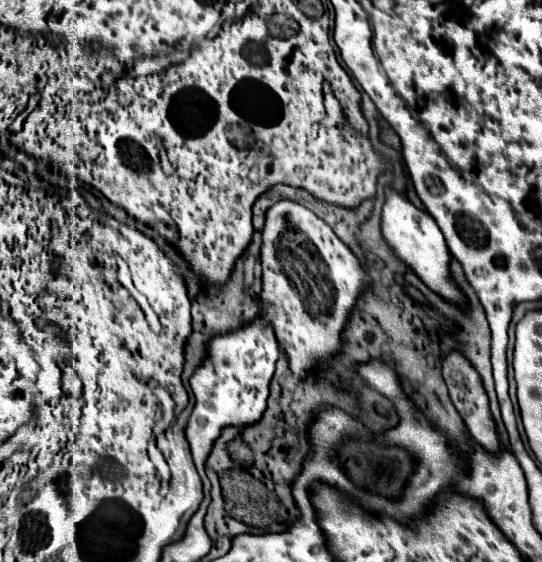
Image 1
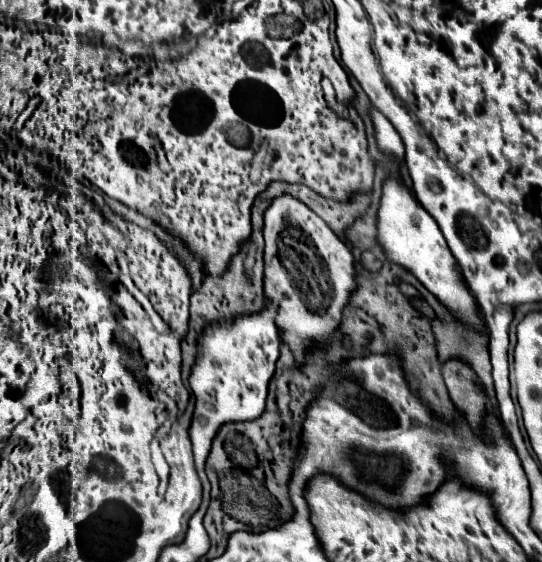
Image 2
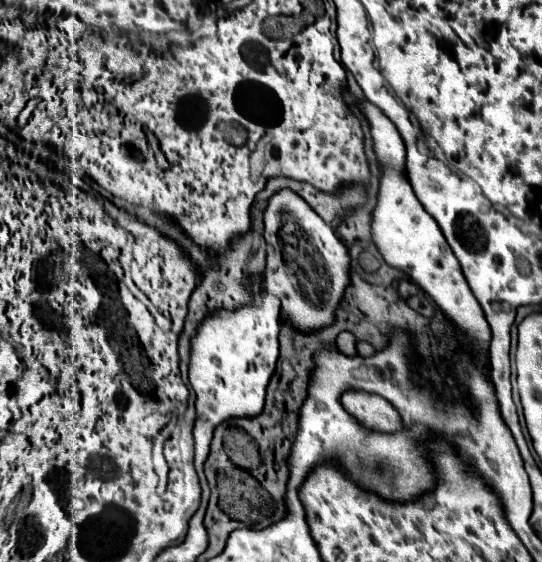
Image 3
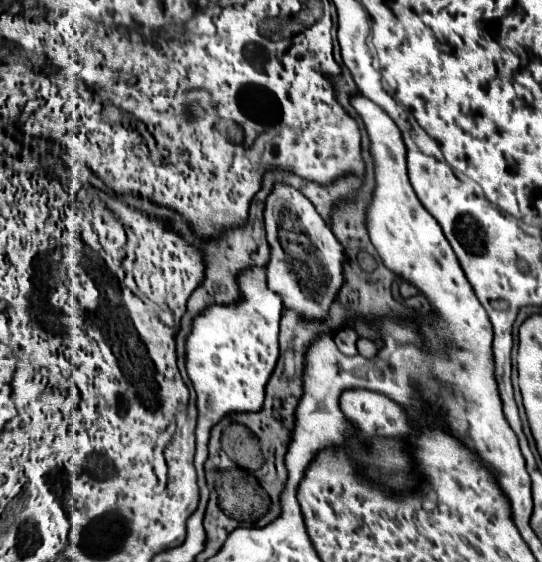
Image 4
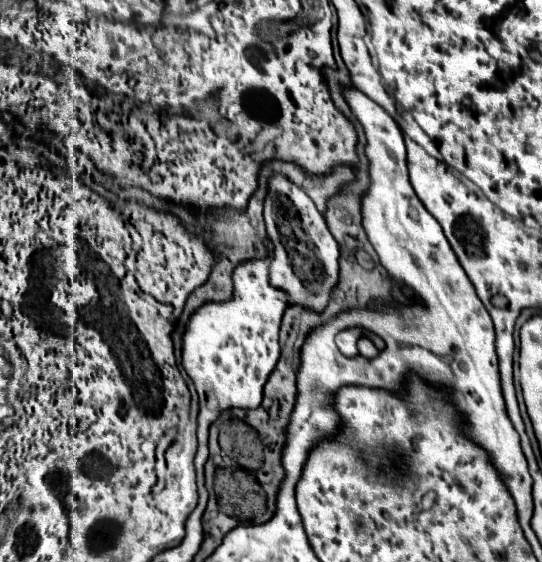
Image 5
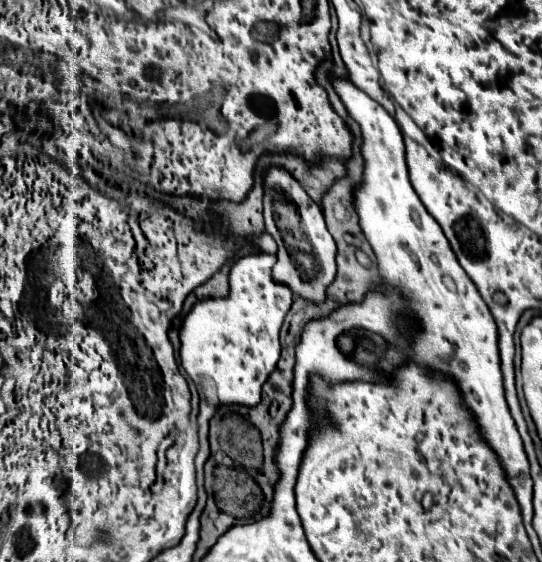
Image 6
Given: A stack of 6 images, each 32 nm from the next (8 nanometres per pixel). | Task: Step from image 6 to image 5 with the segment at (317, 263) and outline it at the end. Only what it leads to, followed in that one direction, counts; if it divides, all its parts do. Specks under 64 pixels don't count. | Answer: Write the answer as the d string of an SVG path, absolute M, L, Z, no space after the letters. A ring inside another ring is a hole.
M272 174L268 194L264 198L266 232L274 242L274 262L270 266L270 282L288 292L290 304L324 310L332 286L338 282L338 244L332 238L324 216L306 192L282 174Z

